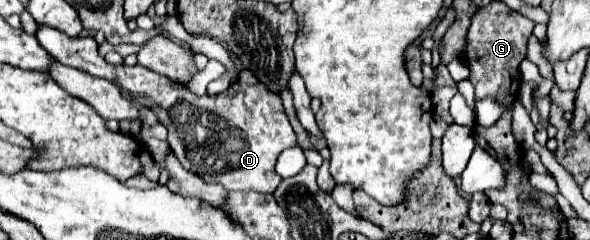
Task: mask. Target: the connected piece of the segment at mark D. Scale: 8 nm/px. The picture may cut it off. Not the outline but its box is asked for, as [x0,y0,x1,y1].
[39,26,297,194]

